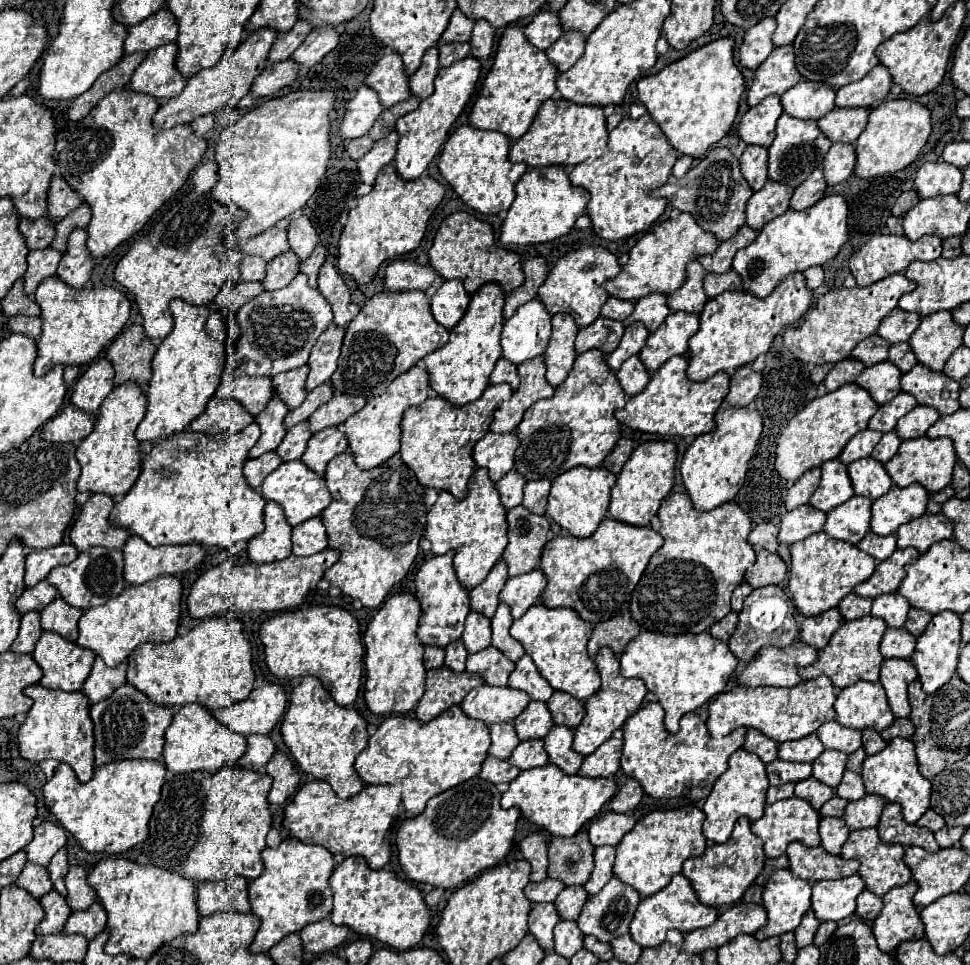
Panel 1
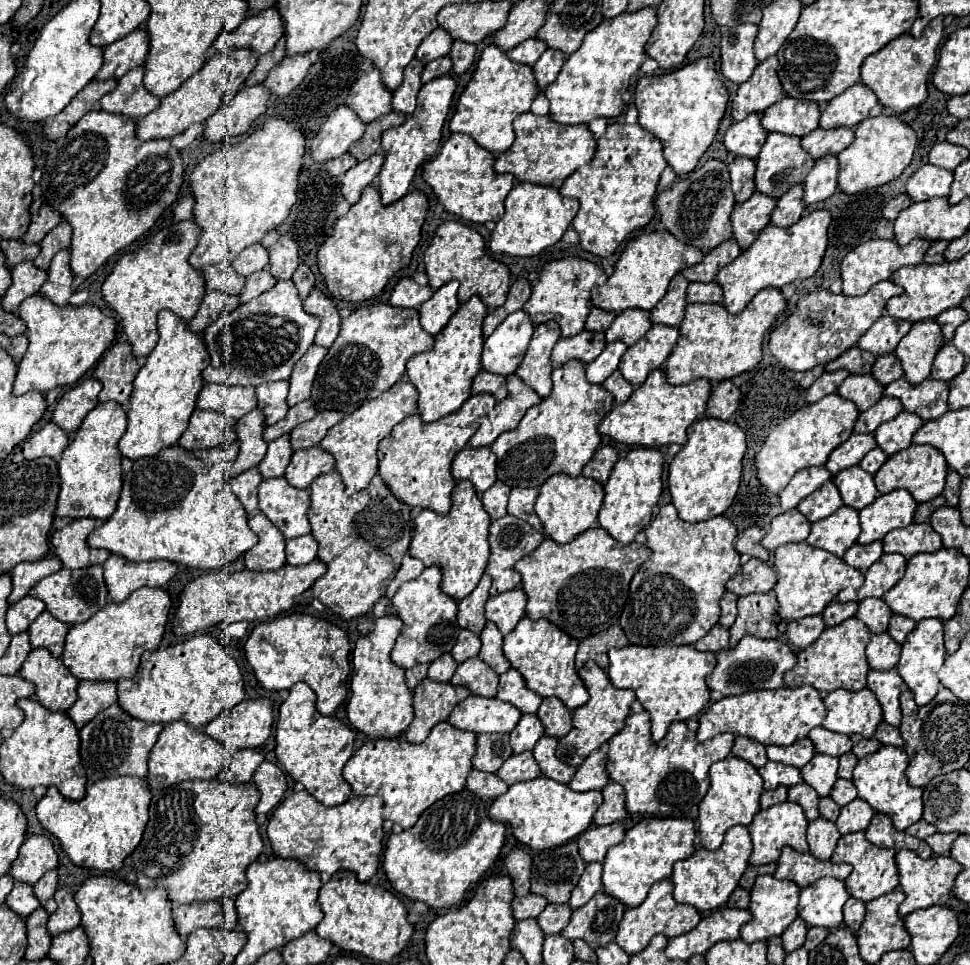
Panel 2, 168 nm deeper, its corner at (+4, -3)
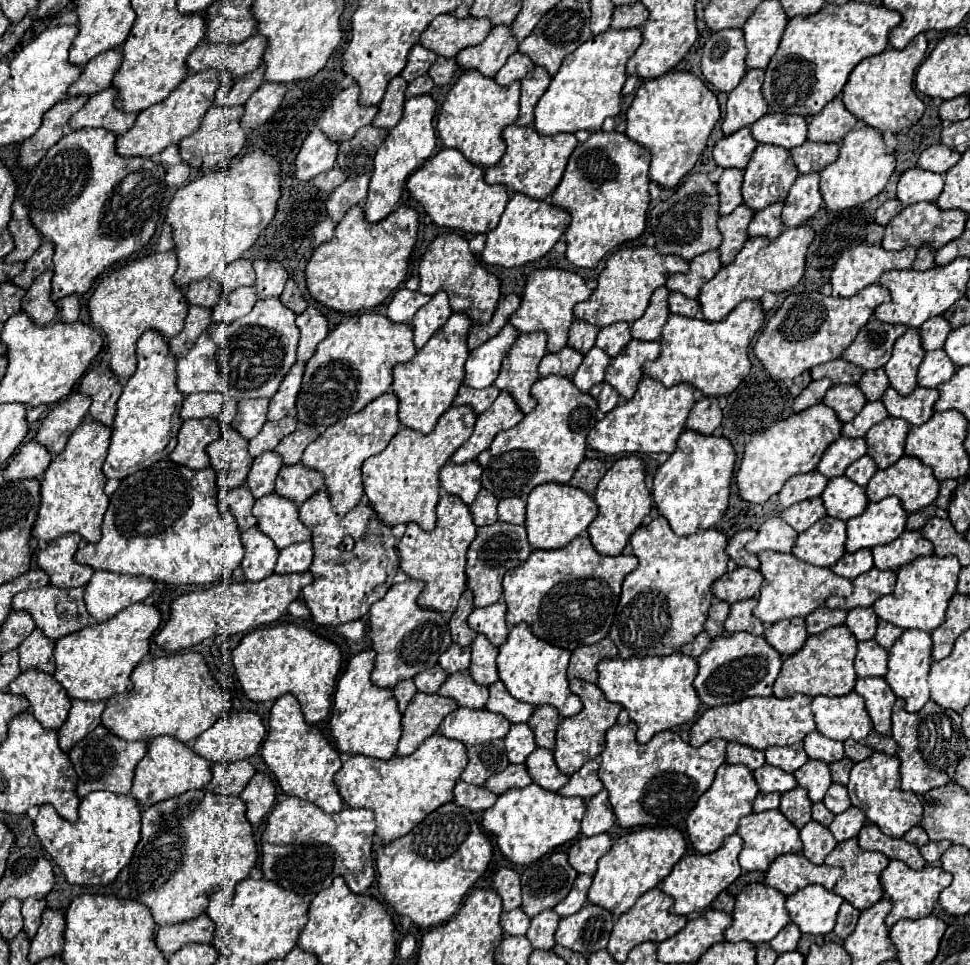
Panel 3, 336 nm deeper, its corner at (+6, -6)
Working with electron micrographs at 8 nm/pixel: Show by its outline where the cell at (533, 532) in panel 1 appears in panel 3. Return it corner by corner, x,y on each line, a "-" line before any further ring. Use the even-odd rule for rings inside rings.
496,521
494,525
478,527
478,535
468,549
468,565
466,565
468,589
474,591
474,605
486,607
496,603
502,597
502,579
506,571
522,565
528,559
530,551
532,547
528,543
528,533
524,525
510,525
504,521

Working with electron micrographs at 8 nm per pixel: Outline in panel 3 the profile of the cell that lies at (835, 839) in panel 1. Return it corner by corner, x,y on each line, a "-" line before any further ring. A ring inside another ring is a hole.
818,821
806,823
806,827
800,829
800,839
804,843
804,857
810,859
816,865
824,863
824,857
836,847
836,839
828,831
828,827
820,825

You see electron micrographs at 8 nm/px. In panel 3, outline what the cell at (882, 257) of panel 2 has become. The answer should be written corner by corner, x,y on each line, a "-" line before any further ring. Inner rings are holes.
858,245
858,247
852,247
852,249
844,251
840,255
840,259
836,261
836,265
834,265
832,279
830,279
832,295
834,297
852,297
860,289
864,289
866,285
876,283
884,271
890,271
890,269
910,269
914,259
916,259
916,249
914,247
900,249
900,251
886,251
880,245

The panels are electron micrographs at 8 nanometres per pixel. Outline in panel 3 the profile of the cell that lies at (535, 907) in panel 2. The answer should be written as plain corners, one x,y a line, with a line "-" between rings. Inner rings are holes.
518,907
514,911
504,911
500,917
500,925
508,935
524,935
530,927
530,917
524,913
522,907

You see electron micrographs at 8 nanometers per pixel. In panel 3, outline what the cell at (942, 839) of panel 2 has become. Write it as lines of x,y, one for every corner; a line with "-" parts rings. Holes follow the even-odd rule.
930,841
928,845
920,847
920,853
922,853
922,857
924,857
928,863
934,863
934,861
938,861
938,859
942,857
942,853
944,853
950,845
952,845
950,841

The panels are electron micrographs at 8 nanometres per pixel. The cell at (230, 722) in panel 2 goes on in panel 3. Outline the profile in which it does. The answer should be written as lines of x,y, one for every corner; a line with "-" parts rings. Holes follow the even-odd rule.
240,711
240,713
232,713
228,719
218,719
210,729
206,729
196,739
194,751
200,751
200,755
212,763
232,763
254,755
264,735
266,735
266,729
264,729
262,717
254,711

